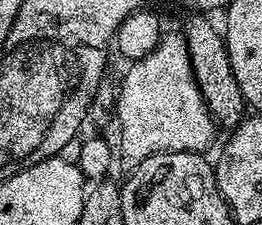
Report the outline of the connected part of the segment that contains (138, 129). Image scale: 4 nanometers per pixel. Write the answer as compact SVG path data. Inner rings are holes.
M165 34L160 44L146 57L135 60L120 83L120 96L116 99L116 115L120 118L120 151L128 165L142 162L146 157L163 151L207 152L212 138L218 132L218 124L196 83L192 62L188 56L188 40L183 34Z

